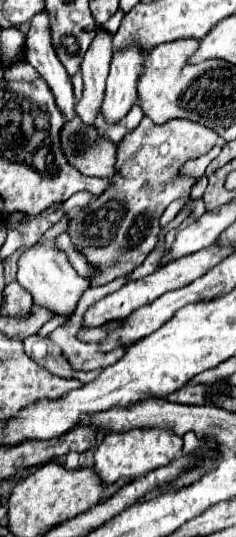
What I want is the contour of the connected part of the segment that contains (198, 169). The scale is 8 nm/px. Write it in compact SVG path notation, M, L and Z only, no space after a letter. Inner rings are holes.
M216 146L214 150L210 150L208 154L204 154L204 156L200 156L200 158L194 158L194 160L188 160L184 166L182 166L182 174L186 174L186 176L190 176L190 178L202 178L204 176L204 170L206 170L206 166L220 154L220 146Z

